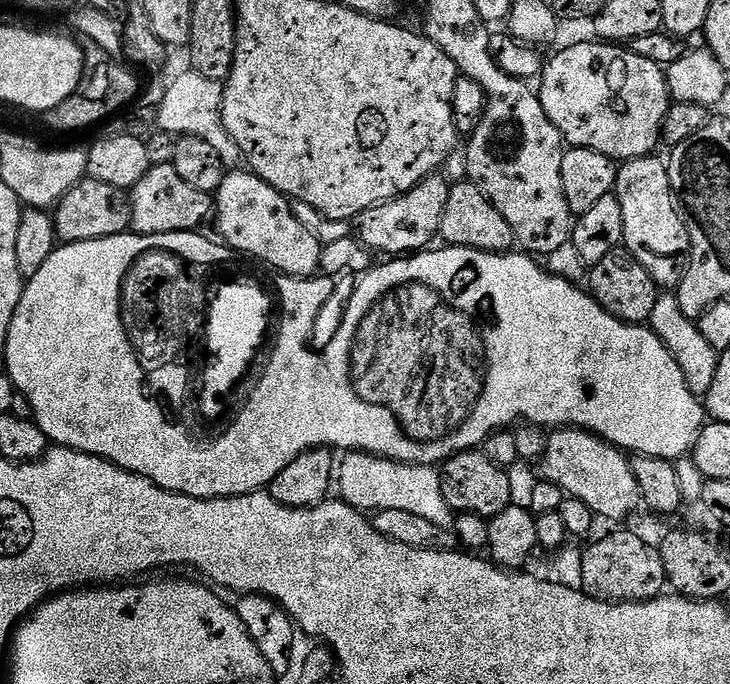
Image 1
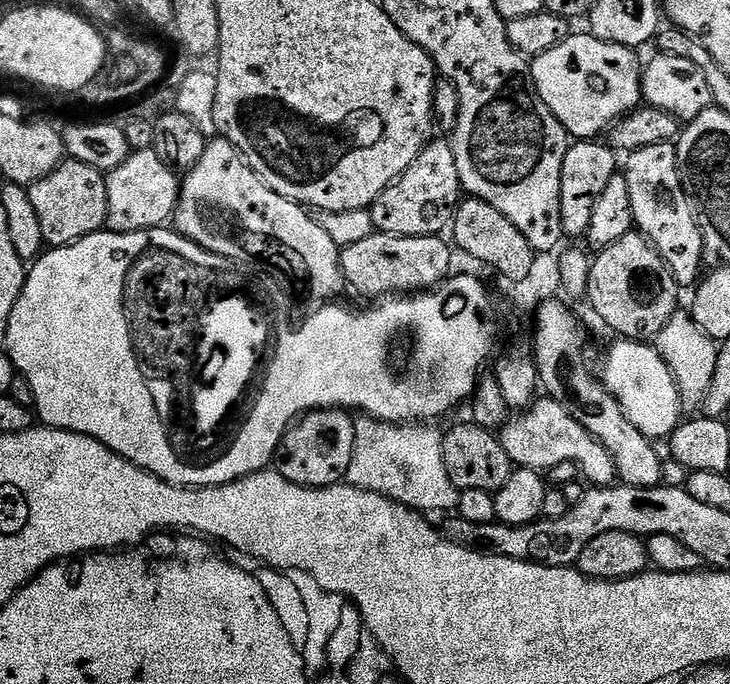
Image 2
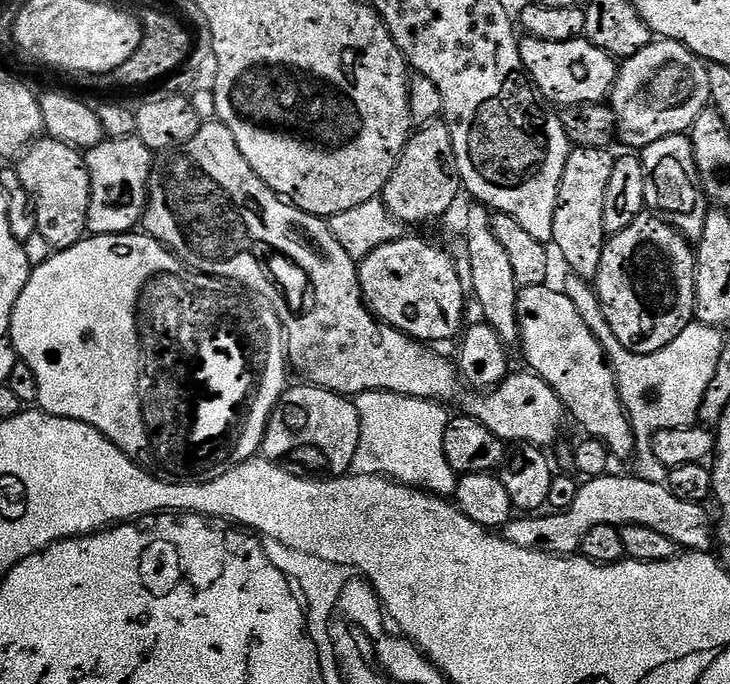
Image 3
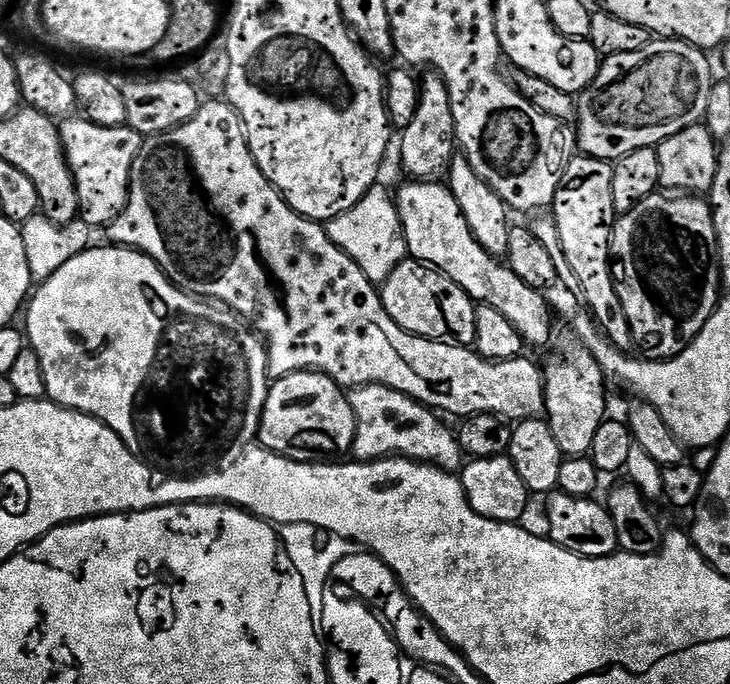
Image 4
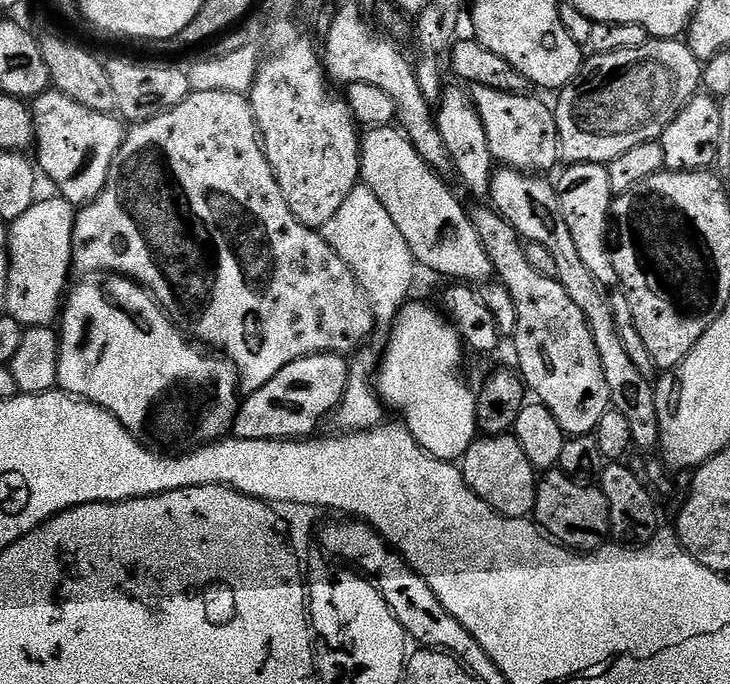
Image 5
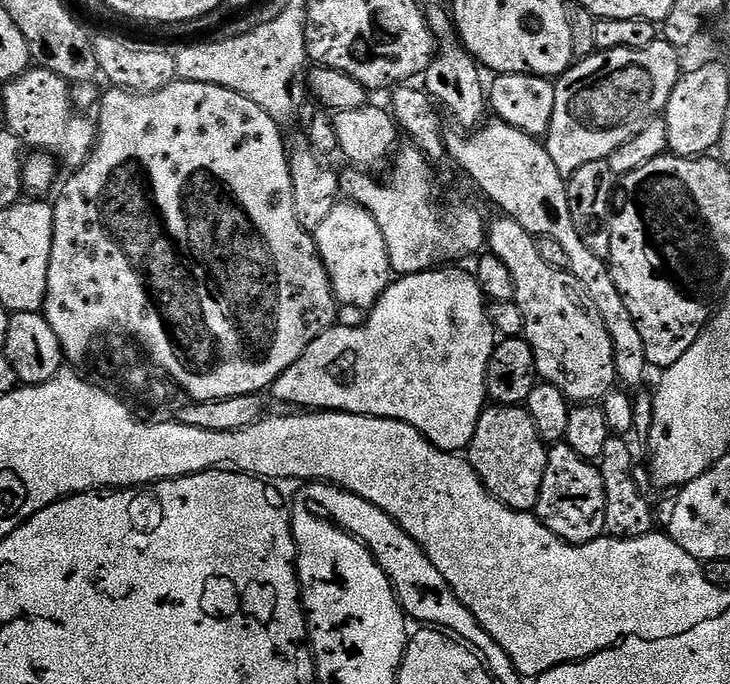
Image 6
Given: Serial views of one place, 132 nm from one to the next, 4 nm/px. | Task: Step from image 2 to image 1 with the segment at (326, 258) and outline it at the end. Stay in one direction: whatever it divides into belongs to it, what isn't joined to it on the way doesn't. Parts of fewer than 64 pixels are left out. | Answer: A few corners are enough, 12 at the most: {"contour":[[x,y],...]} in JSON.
{"contour":[[251,170],[225,175],[214,224],[228,247],[315,277],[319,238]]}

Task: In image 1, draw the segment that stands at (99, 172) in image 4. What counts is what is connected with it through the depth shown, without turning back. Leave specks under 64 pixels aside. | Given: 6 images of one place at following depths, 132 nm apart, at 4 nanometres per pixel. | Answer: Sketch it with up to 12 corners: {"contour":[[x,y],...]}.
{"contour":[[153,164],[130,190],[141,236],[194,232],[214,200]]}

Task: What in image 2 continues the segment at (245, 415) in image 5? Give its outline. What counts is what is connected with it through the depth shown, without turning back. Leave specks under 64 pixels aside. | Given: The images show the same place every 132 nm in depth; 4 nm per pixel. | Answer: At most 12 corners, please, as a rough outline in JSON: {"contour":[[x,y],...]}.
{"contour":[[309,412],[289,427],[274,468],[303,488],[350,470],[356,420]]}

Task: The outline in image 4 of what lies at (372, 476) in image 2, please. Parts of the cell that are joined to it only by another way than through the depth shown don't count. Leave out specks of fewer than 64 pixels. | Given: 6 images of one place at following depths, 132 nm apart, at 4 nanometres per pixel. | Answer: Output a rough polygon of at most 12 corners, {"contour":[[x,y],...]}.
{"contour":[[381,384],[351,389],[357,461],[461,467],[433,409]]}

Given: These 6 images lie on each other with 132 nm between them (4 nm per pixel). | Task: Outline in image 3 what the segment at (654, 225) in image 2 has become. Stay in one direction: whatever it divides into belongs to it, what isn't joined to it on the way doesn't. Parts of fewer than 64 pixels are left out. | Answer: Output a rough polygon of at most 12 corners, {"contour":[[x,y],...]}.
{"contour":[[658,138],[639,157],[645,209],[699,242],[710,204],[691,139]]}

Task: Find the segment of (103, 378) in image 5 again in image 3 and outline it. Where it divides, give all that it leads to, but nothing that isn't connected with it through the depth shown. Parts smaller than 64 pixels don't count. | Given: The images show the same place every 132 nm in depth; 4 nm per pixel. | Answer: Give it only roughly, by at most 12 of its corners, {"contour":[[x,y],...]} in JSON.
{"contour":[[153,236],[35,265],[39,411],[203,482],[290,384],[276,301]]}

